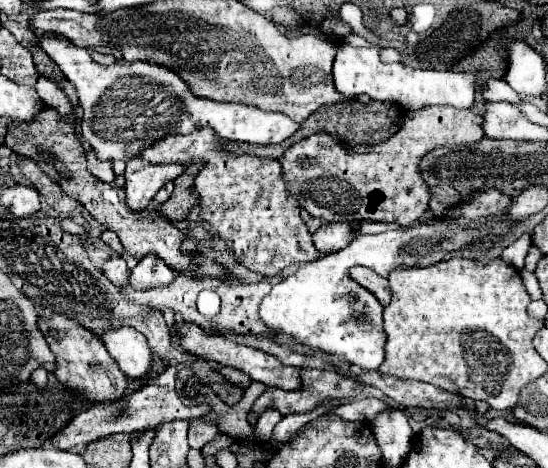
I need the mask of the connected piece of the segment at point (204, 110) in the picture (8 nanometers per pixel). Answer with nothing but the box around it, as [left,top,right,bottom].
[41,37,297,163]

